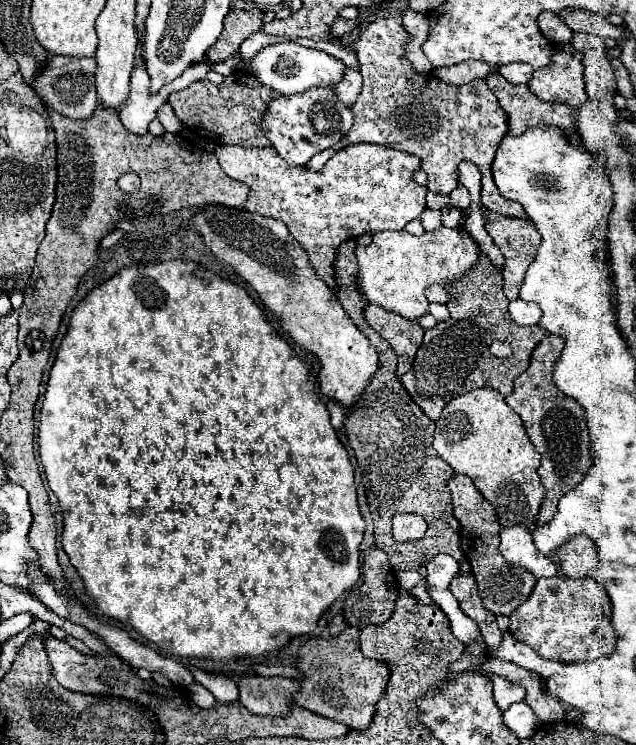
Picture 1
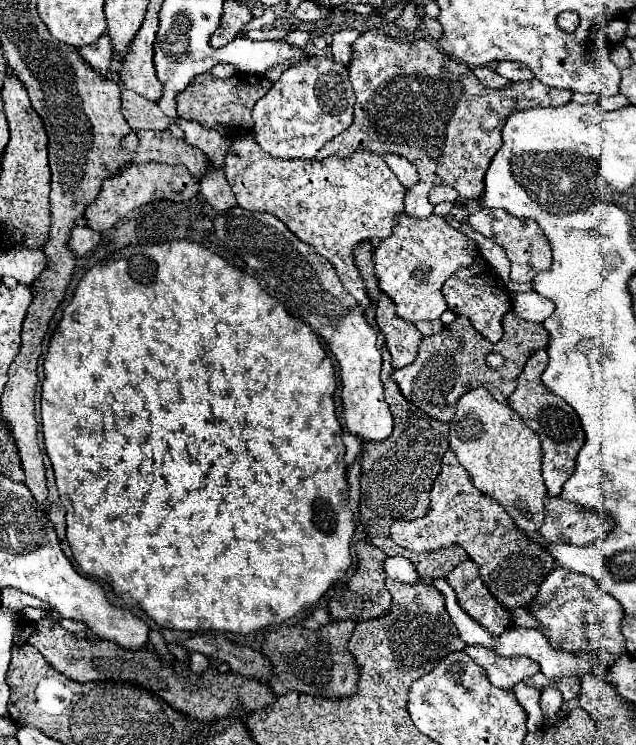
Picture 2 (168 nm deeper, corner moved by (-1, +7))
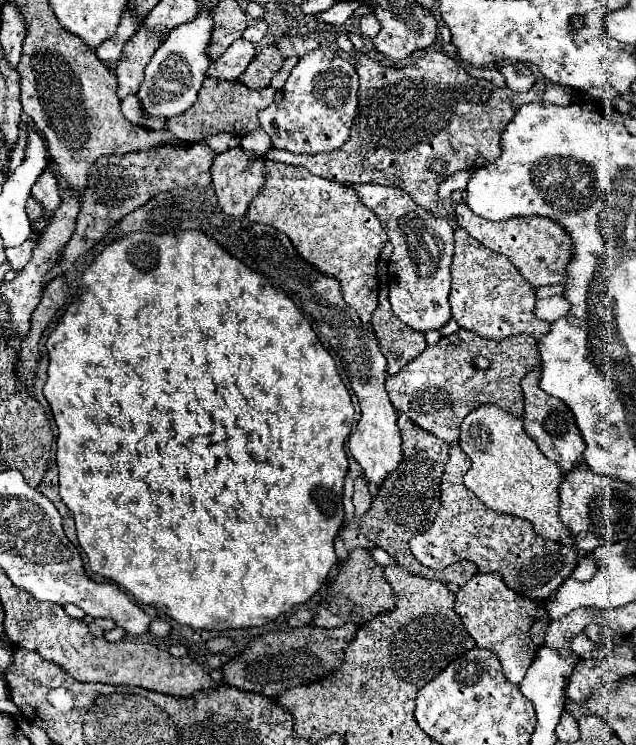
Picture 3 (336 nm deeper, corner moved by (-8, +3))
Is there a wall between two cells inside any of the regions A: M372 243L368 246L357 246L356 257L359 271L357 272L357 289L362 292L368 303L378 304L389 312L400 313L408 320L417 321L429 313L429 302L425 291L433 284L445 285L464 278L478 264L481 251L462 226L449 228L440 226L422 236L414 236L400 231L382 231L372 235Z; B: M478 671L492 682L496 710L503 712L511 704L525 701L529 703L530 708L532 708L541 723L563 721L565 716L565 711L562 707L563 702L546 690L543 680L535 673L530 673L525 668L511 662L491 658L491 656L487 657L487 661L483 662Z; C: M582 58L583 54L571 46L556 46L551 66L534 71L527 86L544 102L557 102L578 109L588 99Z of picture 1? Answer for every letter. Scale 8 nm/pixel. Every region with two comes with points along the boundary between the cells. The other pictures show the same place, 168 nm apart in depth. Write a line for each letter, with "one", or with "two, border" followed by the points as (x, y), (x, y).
A: one
B: two, border (481, 667), (518, 683), (524, 689), (524, 700)
C: one

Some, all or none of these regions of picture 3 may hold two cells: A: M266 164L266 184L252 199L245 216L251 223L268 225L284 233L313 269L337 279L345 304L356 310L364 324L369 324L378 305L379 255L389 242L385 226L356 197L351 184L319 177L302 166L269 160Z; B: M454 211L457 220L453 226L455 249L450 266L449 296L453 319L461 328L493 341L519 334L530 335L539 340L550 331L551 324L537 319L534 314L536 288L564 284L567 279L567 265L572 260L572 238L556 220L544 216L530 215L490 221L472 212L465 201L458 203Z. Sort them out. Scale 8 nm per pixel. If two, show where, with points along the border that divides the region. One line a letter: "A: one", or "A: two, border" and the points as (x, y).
A: one
B: two, border (455, 224), (461, 226), (487, 248), (503, 254), (526, 280), (537, 287)

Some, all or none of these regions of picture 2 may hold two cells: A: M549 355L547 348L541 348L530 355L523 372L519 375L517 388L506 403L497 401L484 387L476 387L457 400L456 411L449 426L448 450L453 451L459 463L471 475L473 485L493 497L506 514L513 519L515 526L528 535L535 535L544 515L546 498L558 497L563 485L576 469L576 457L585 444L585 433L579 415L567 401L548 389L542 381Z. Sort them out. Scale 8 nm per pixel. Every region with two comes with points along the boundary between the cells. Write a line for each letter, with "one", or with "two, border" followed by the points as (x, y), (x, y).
A: two, border (507, 401), (540, 441), (542, 450), (541, 476), (548, 497)

